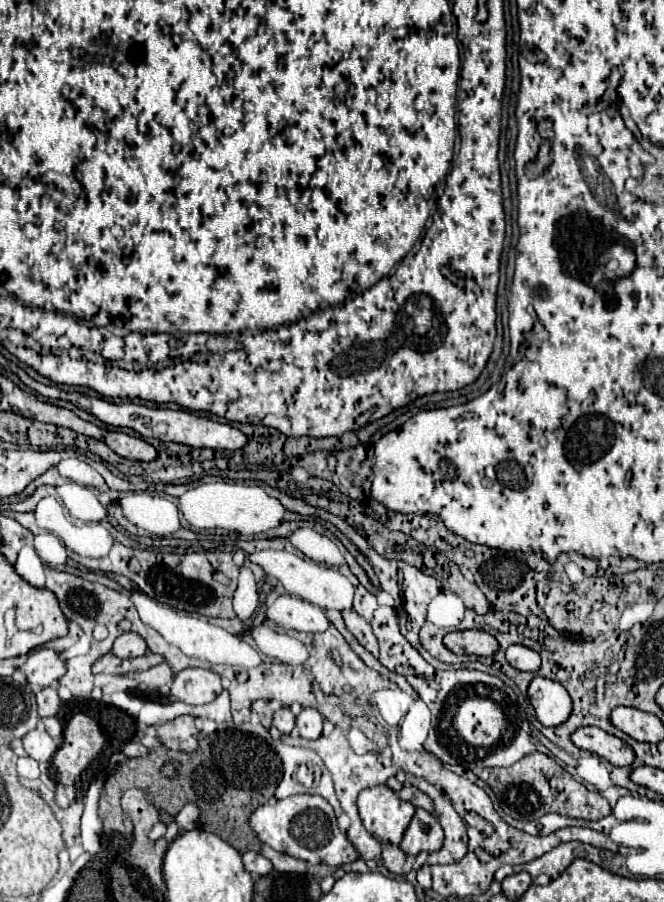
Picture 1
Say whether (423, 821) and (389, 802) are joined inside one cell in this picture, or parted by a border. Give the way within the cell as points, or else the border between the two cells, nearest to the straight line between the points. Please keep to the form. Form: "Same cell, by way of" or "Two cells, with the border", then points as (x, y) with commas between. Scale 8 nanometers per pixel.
Two cells, with the border (399, 845), (403, 841), (404, 833), (407, 831), (407, 828), (409, 827), (409, 824), (411, 823), (413, 816), (415, 816), (416, 814), (416, 809)

